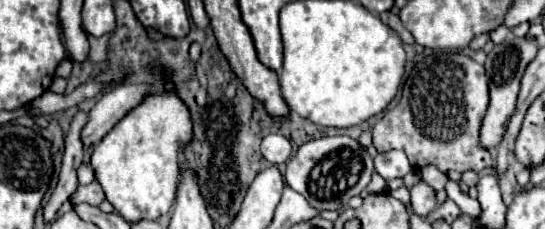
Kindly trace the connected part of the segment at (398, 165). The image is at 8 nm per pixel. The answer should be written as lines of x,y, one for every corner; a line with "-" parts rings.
404,151
378,153
374,157
374,167
376,167
376,173
380,173
386,181
404,177
408,171
412,171
412,165
408,163
408,157
404,155

